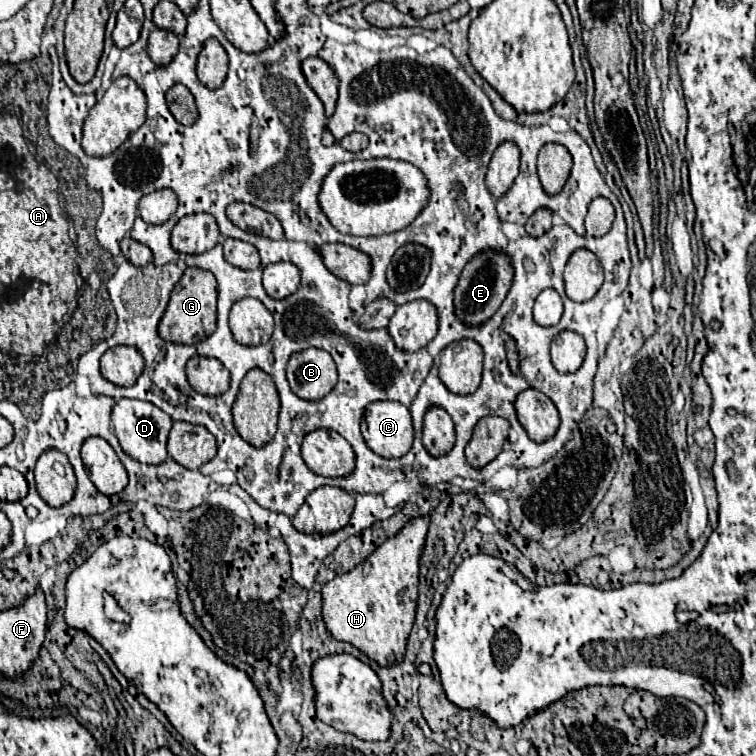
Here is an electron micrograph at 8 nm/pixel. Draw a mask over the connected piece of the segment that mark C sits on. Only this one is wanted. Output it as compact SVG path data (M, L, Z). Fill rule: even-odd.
M393 400L371 402L361 420L361 434L375 454L401 458L413 444L409 408Z

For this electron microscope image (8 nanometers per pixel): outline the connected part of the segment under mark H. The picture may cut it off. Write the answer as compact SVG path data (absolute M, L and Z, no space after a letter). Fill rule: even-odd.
M429 516L409 520L393 538L387 538L351 572L335 576L321 590L327 630L337 640L353 644L383 666L397 664L405 656L407 638L415 620L419 558L425 548L427 528Z

